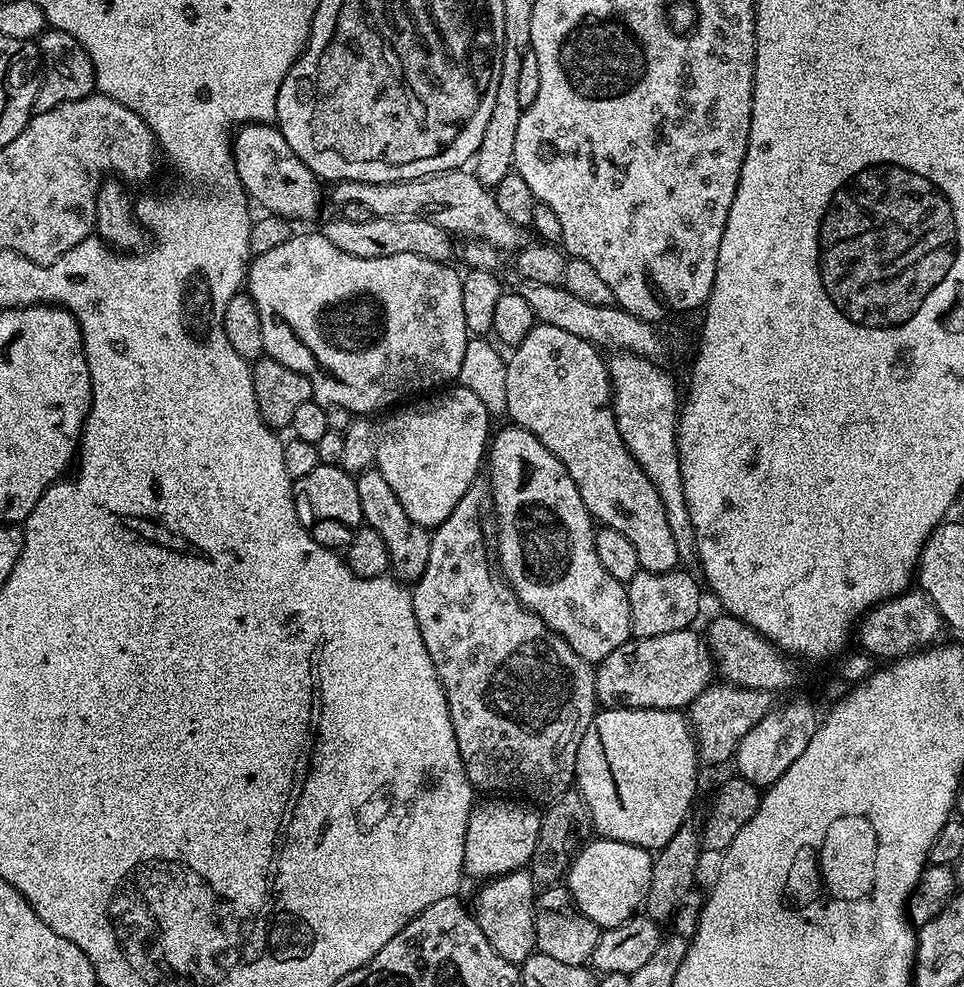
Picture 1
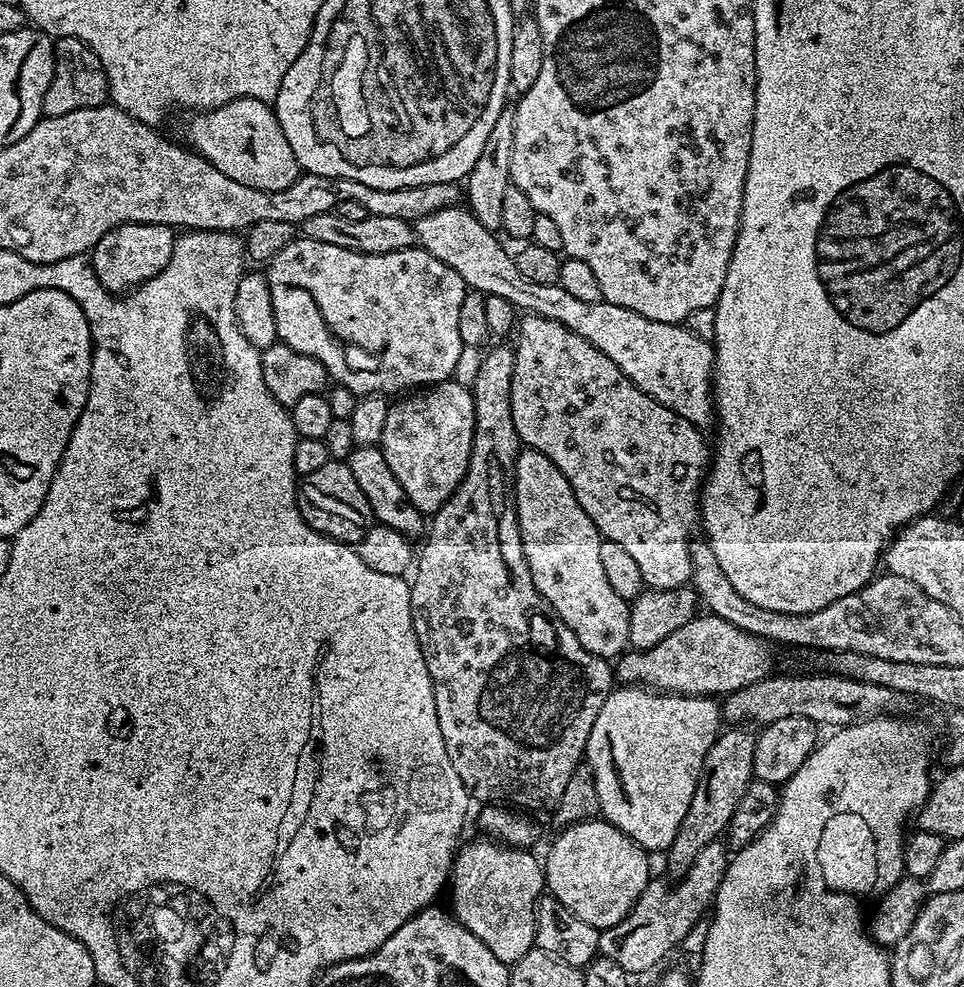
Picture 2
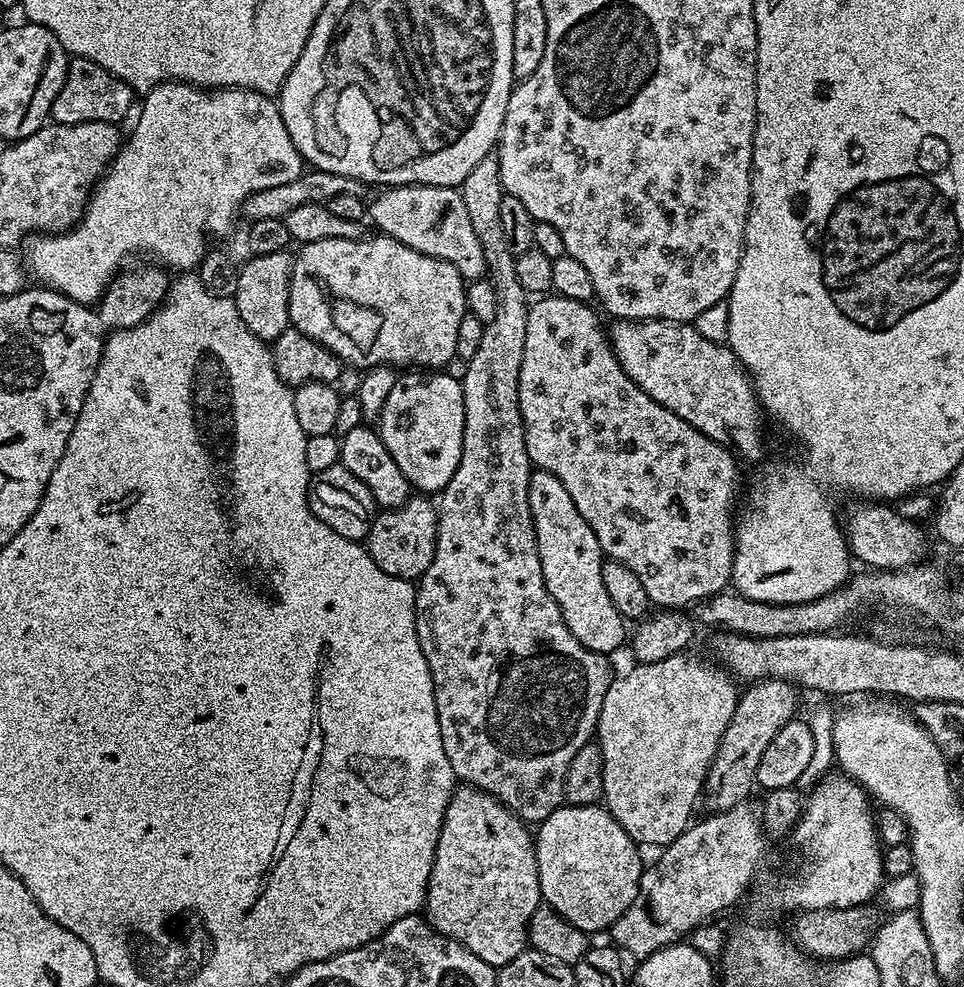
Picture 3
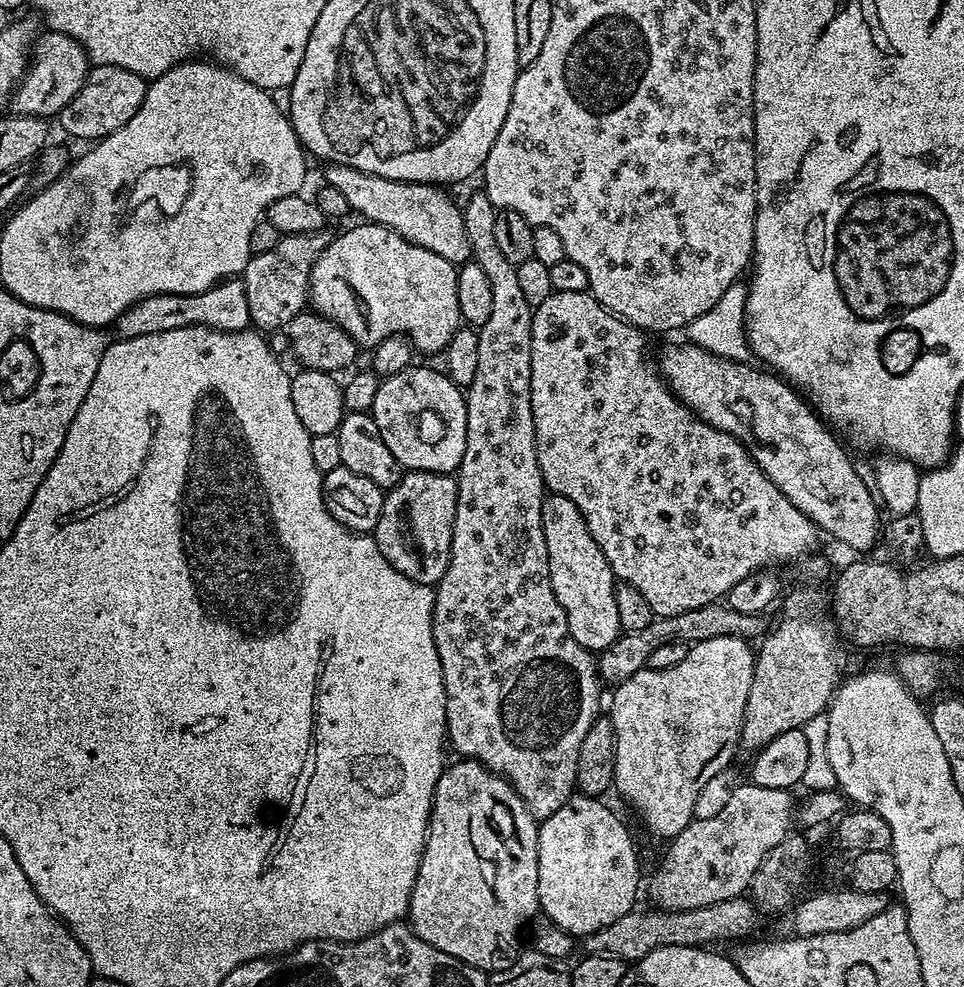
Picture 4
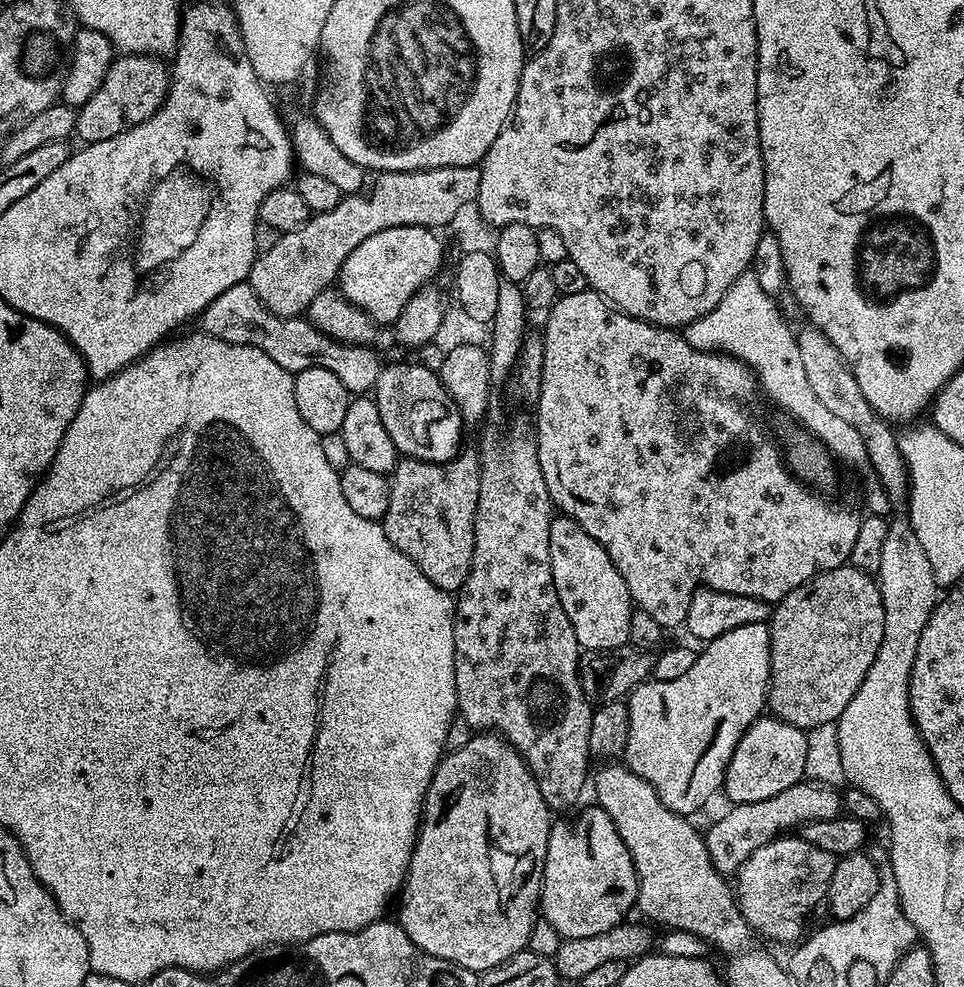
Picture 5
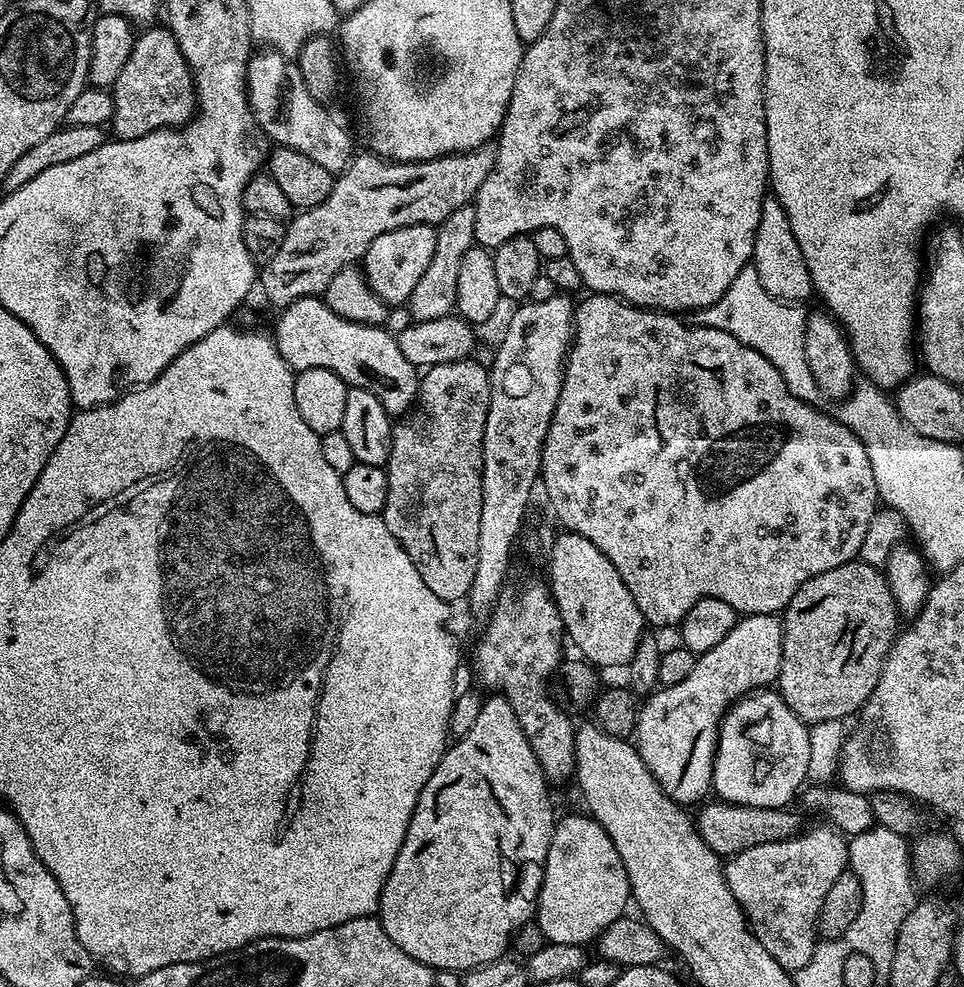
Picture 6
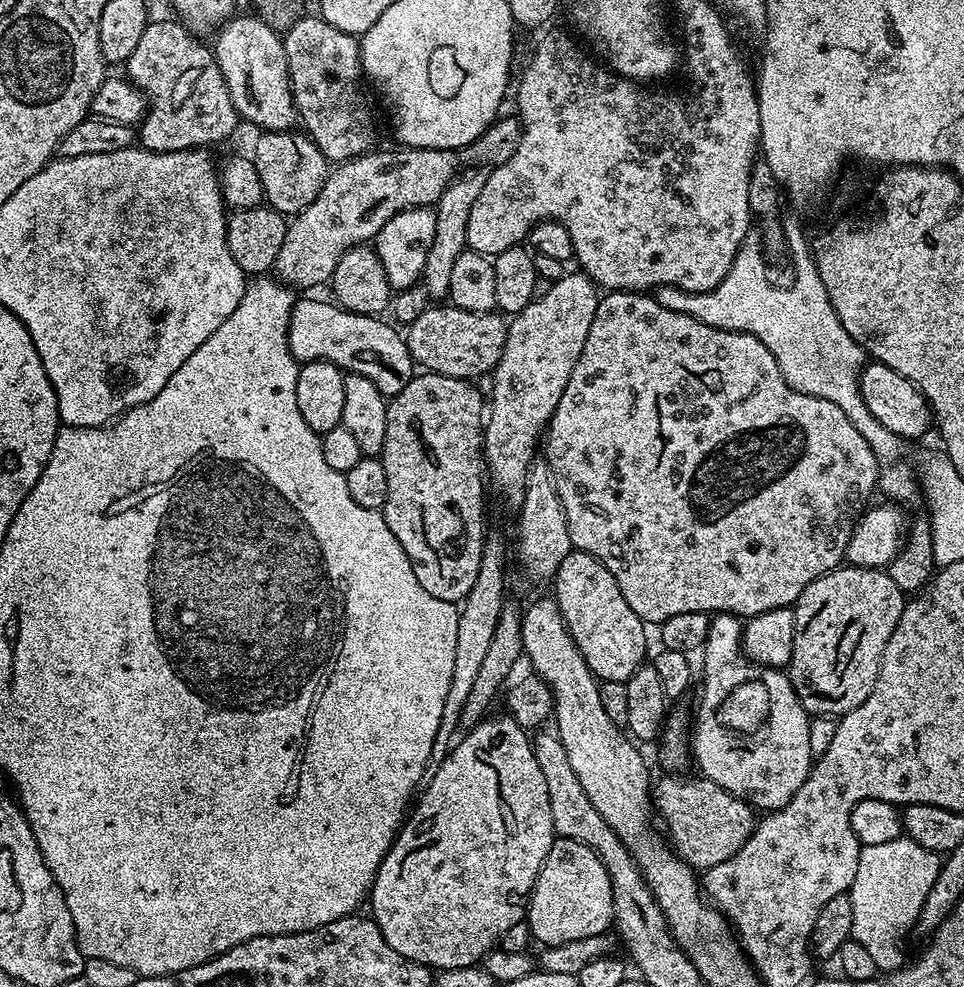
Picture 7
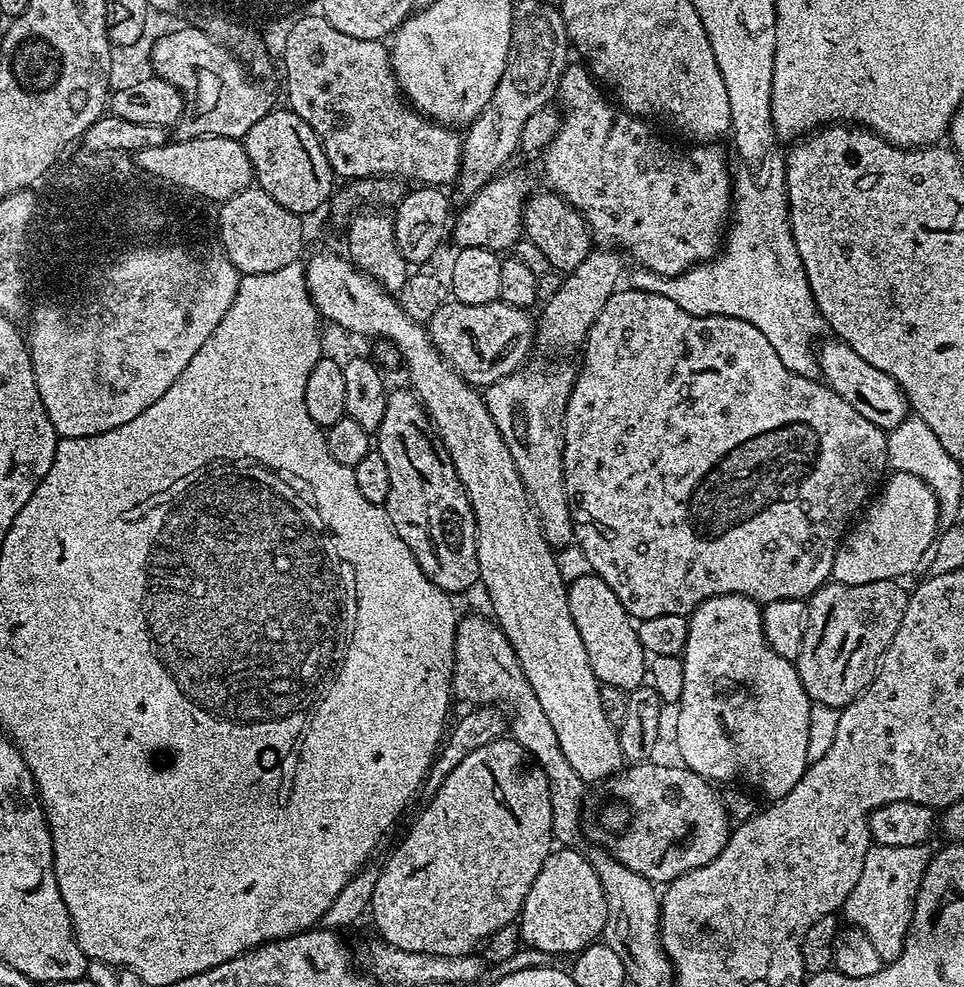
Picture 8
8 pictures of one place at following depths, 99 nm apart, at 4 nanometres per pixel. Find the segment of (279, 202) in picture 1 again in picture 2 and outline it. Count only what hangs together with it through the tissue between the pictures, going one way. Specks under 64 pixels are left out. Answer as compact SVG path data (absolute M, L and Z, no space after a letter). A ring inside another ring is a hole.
M243 96L229 104L201 111L188 124L188 140L222 174L242 182L242 186L254 186L258 190L273 192L286 190L301 175L302 169L282 134L275 111L269 105L252 96Z

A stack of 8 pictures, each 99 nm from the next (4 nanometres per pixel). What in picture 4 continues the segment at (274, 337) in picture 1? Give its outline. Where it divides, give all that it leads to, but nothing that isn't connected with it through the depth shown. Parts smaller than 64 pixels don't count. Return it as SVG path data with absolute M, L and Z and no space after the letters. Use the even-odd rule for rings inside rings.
M356 222L349 232L335 236L314 262L312 276L308 280L310 304L315 311L333 320L361 349L371 350L386 338L406 334L417 353L429 354L447 349L450 338L462 326L458 310L457 265L438 258L434 250L410 243L394 230L381 224Z

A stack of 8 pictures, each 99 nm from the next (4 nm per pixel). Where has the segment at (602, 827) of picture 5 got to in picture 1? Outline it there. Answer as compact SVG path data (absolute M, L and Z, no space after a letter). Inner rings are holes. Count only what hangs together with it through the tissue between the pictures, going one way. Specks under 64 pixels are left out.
M592 838L584 849L573 855L568 866L566 887L572 903L601 930L613 928L637 915L645 907L650 890L653 853L626 842Z

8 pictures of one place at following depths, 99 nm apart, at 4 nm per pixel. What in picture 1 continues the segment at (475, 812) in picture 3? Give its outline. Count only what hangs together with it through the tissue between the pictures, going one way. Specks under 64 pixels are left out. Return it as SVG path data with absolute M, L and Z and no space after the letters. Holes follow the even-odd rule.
M521 870L505 876L495 877L479 885L480 893L476 896L474 915L486 942L502 954L510 963L517 966L524 963L527 956L536 951L536 898L538 885L532 879L531 871Z

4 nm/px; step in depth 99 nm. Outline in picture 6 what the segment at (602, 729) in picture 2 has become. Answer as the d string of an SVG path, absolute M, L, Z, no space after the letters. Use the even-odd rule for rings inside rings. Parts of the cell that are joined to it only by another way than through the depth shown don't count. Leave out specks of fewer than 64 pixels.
M741 615L722 642L697 655L694 670L683 682L657 687L639 705L634 733L636 749L642 762L646 762L646 770L675 804L699 805L703 796L709 795L720 721L737 700L779 681L783 637L784 625L779 615Z

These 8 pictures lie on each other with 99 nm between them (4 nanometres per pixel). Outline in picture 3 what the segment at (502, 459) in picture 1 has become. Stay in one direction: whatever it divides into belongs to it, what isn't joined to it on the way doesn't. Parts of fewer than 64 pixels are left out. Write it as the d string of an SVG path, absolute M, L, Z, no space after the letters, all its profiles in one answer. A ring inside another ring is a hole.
M539 470L533 471L528 493L538 542L538 558L542 562L542 574L554 602L560 607L560 613L566 626L572 631L574 638L578 638L578 642L582 642L582 646L586 646L591 652L612 654L612 651L623 640L625 643L626 622L620 617L618 610L614 610L614 602L610 602L610 594L606 594L606 586L602 582L602 566L606 557L600 551L600 543L594 530L590 530L586 518L582 518L582 514L578 514L578 506L574 506L570 494L566 491L566 486L562 486L562 482L558 482L558 478L554 478L554 474Z

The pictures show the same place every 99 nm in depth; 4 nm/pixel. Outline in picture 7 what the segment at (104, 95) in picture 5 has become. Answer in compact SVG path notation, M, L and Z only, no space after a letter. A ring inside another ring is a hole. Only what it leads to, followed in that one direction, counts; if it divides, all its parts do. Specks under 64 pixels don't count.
M153 19L146 30L142 30L142 38L126 62L127 79L147 96L147 112L138 124L138 144L151 152L181 152L187 148L213 146L218 140L226 139L238 122L236 107L213 49L204 45L200 41L203 39L189 31L179 19L171 19Z

